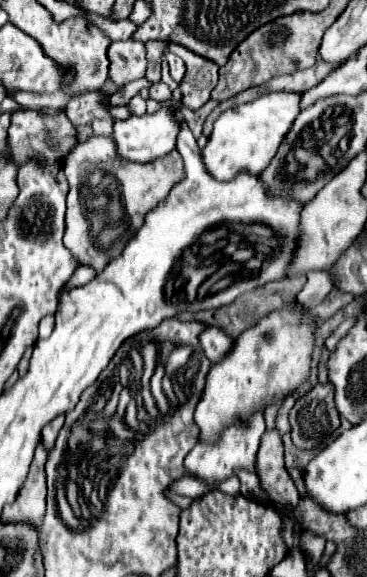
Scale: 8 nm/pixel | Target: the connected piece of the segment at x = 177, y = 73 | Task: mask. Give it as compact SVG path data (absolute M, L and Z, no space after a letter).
M168 53L166 59L168 59L168 65L170 65L170 75L172 75L172 79L174 79L176 83L180 83L182 77L184 77L184 69L186 69L184 63L180 61L180 57L174 57L172 53Z

